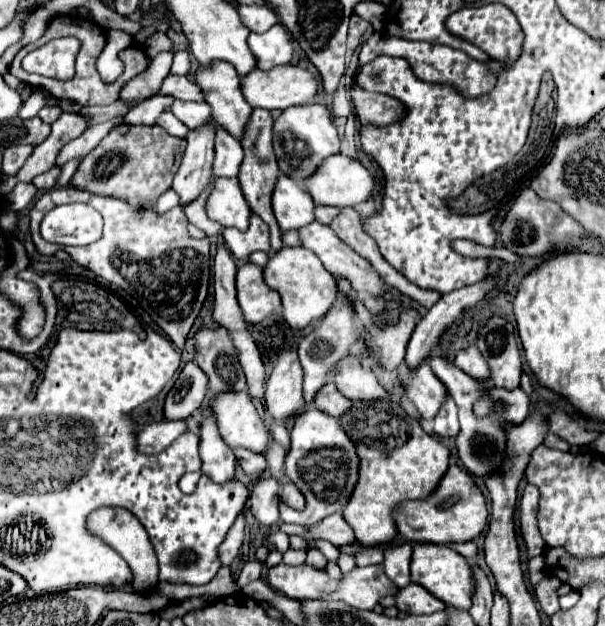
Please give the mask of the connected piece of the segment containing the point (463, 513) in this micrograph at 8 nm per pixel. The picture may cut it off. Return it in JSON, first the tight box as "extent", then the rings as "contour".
{"extent":[394,465,486,543],"contour":[[[450,465],[444,477],[440,479],[438,487],[426,499],[406,501],[394,515],[396,529],[408,541],[418,543],[464,543],[480,537],[482,529],[486,527],[486,501],[480,489],[462,467]]]}

